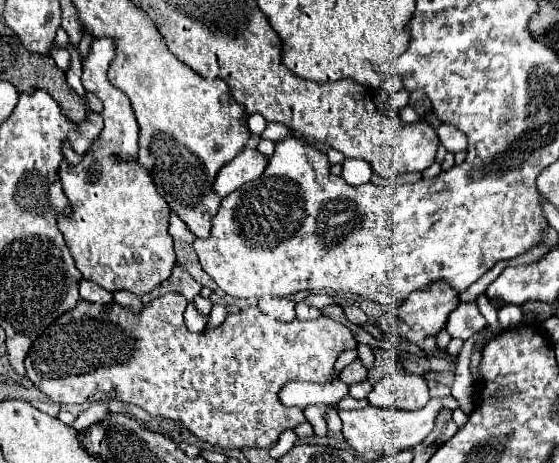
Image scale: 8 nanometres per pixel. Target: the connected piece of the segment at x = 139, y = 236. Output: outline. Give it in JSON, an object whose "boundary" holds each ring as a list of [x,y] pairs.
{"boundary":[[[101,38],[93,40],[89,56],[83,64],[83,86],[95,94],[105,110],[103,110],[103,120],[105,128],[99,134],[97,142],[93,148],[85,154],[85,158],[77,164],[71,166],[67,162],[61,164],[59,180],[63,186],[63,192],[71,204],[71,214],[57,216],[57,226],[69,246],[69,252],[75,260],[75,266],[83,274],[83,278],[103,286],[109,292],[115,290],[127,290],[137,296],[151,292],[157,288],[161,282],[165,282],[171,276],[171,270],[175,266],[175,250],[173,250],[173,238],[169,236],[169,212],[171,208],[165,204],[165,200],[159,196],[149,172],[139,166],[137,162],[137,120],[133,120],[133,110],[129,104],[129,98],[119,90],[109,86],[109,78],[105,76],[107,66],[113,60],[113,40]]]}

